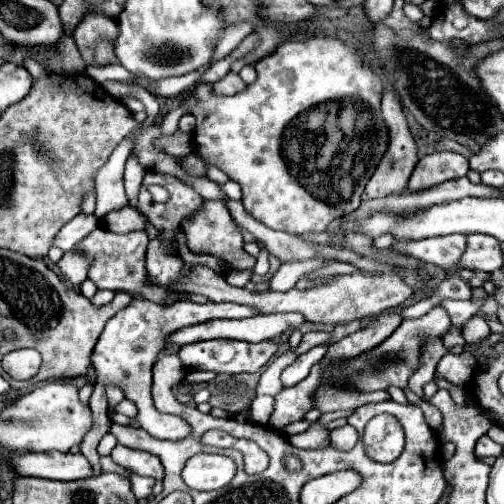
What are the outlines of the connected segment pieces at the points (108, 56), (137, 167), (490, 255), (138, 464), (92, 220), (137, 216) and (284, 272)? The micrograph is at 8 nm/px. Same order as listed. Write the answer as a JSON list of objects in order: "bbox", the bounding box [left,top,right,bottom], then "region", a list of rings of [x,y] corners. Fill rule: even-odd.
[{"bbox":[95,42,117,66],"region":[[[99,42],[99,44],[97,44],[97,48],[95,48],[95,60],[97,60],[99,64],[103,64],[103,66],[117,62],[117,60],[115,60],[115,52],[113,52],[113,48],[111,48],[109,42]]]},{"bbox":[125,156,145,204],"region":[[[133,156],[127,160],[127,166],[125,166],[125,190],[127,190],[127,196],[129,200],[135,204],[137,200],[137,194],[139,194],[139,188],[141,188],[141,180],[145,176],[145,170],[141,168],[141,164],[137,164],[137,160],[133,160]]]},{"bbox":[461,234,503,272],"region":[[[469,234],[467,236],[467,250],[461,258],[461,268],[495,272],[501,266],[503,266],[501,248],[493,236],[487,236],[487,234]]]},{"bbox":[111,444,165,480],"region":[[[117,444],[117,446],[113,448],[113,452],[111,452],[111,458],[113,458],[119,466],[123,466],[123,468],[135,472],[135,474],[151,476],[151,478],[155,478],[155,480],[163,480],[163,474],[165,474],[165,472],[163,472],[163,466],[161,466],[159,458],[153,456],[153,454],[147,454],[147,452],[143,452],[143,450],[131,450],[131,448],[127,448],[127,446]]]},{"bbox":[55,214,99,250],"region":[[[79,214],[69,224],[63,226],[63,230],[57,234],[55,246],[61,250],[73,250],[89,232],[93,232],[99,226],[97,218],[93,214]]]},{"bbox":[101,208,145,232],"region":[[[123,208],[117,212],[111,212],[109,216],[105,216],[105,220],[101,222],[105,228],[113,230],[113,232],[131,232],[137,228],[145,228],[145,216],[137,210],[137,208]]]},{"bbox":[269,260,327,292],"region":[[[303,260],[303,262],[285,262],[281,264],[281,268],[275,272],[275,276],[271,278],[269,282],[269,288],[271,290],[277,290],[277,292],[287,292],[295,286],[295,282],[301,278],[301,276],[307,276],[311,274],[313,270],[325,266],[327,262],[323,260]]]}]

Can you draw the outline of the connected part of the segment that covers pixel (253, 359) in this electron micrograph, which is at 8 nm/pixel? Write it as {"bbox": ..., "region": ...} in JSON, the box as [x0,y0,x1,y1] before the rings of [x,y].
{"bbox":[179,340,277,374],"region":[[[209,340],[209,342],[195,342],[195,344],[185,344],[179,350],[181,362],[195,370],[213,370],[213,372],[225,372],[225,374],[237,374],[237,372],[259,372],[271,356],[277,352],[275,340],[263,340],[257,344],[251,342],[239,342],[239,340]]]}

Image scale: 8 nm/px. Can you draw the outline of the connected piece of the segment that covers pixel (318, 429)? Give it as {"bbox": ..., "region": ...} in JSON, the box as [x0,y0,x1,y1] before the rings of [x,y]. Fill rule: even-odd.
{"bbox":[287,422,329,450],"region":[[[313,422],[307,432],[297,434],[297,436],[289,436],[287,440],[297,448],[313,450],[313,448],[323,448],[325,444],[329,444],[329,432],[319,422]]]}

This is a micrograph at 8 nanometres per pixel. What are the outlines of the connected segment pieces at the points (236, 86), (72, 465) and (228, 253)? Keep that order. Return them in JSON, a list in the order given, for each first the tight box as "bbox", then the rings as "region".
[{"bbox":[213,72,247,96],"region":[[[229,72],[227,76],[225,76],[225,80],[219,80],[217,84],[213,84],[213,90],[217,92],[217,94],[225,94],[225,96],[229,96],[229,94],[237,94],[237,92],[241,92],[241,90],[245,90],[247,88],[247,84],[239,78],[239,74],[235,74],[235,72]]]},{"bbox":[11,452,93,480],"region":[[[25,452],[15,454],[11,464],[19,476],[45,476],[49,480],[81,480],[93,476],[93,468],[83,454]]]},{"bbox":[181,202,255,270],"region":[[[203,202],[199,210],[193,212],[187,220],[183,220],[181,228],[185,230],[185,236],[189,240],[189,250],[201,252],[201,254],[213,254],[221,260],[225,260],[235,270],[245,270],[255,266],[255,258],[243,250],[243,236],[241,228],[231,220],[231,214],[223,202]]]}]

